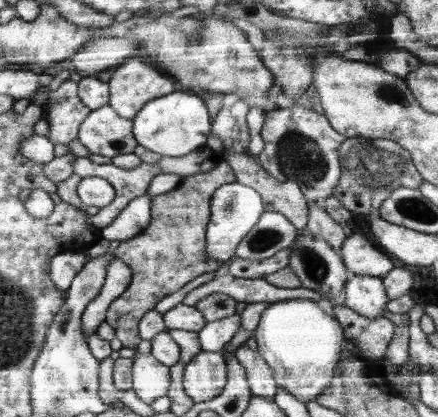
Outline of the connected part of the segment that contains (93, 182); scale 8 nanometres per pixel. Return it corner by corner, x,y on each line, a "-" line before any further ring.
92,176
81,179
77,194
85,208
94,205
94,207
107,209
113,206
117,192
115,186
106,181
106,178

